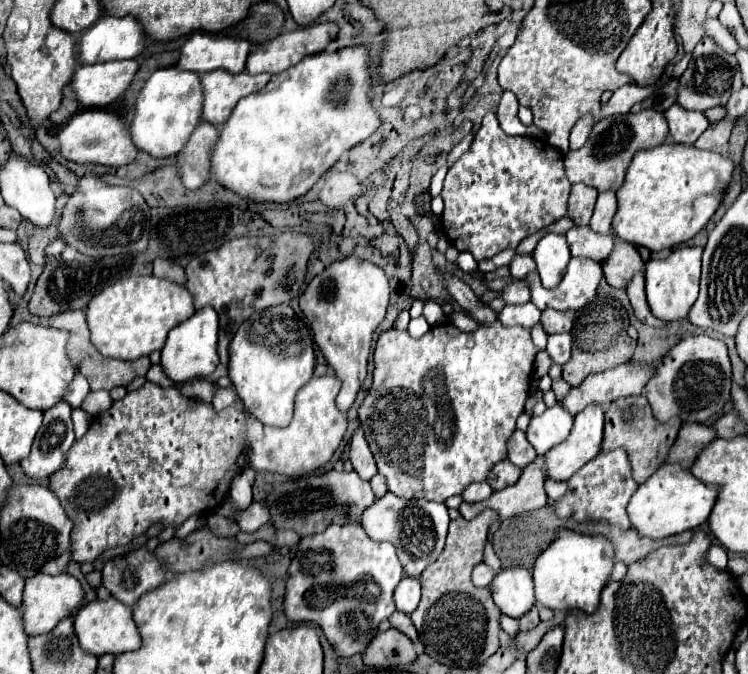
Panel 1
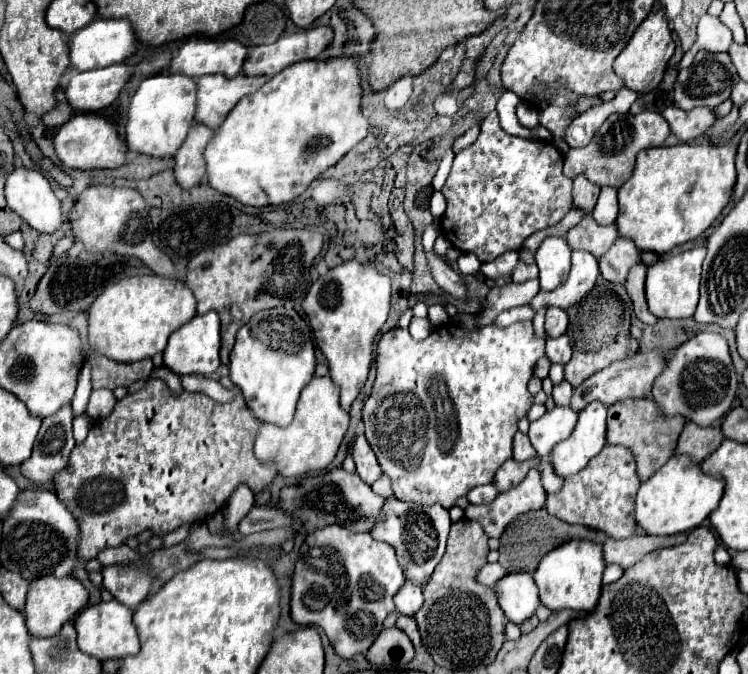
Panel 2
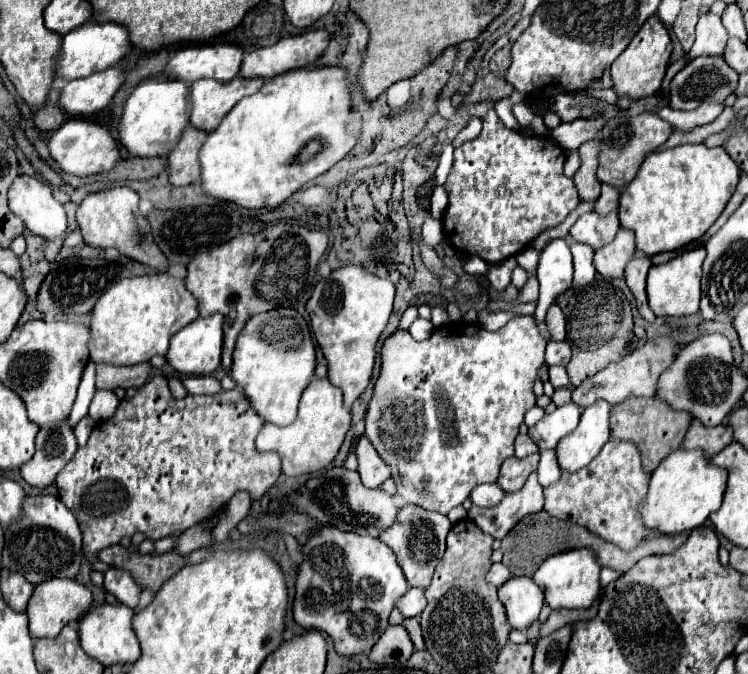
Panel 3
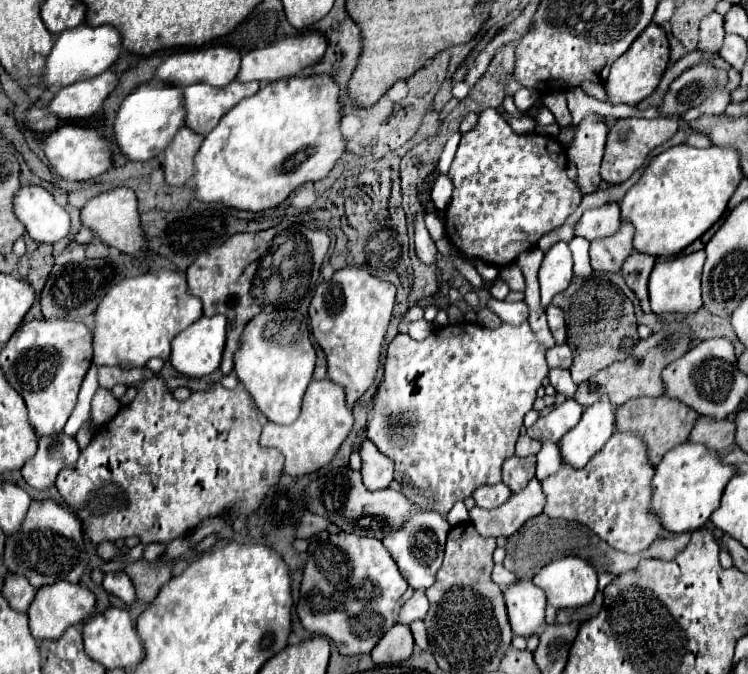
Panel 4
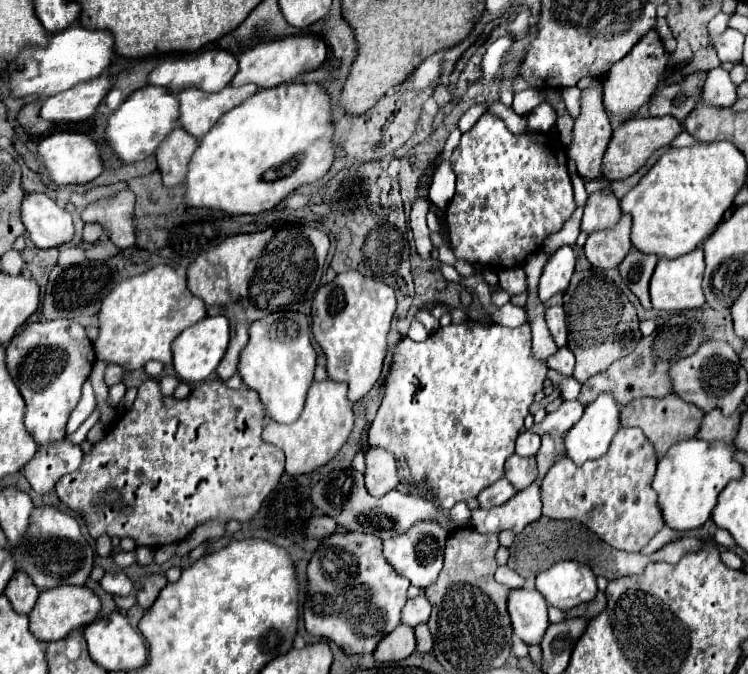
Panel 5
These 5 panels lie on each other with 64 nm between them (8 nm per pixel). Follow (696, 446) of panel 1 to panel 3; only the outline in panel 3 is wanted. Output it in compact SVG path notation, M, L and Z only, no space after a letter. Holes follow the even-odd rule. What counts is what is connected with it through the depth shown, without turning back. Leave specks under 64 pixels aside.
M692 420L692 426L684 438L684 448L702 448L706 456L714 456L732 444L732 428L726 424L720 426L704 426L700 420Z

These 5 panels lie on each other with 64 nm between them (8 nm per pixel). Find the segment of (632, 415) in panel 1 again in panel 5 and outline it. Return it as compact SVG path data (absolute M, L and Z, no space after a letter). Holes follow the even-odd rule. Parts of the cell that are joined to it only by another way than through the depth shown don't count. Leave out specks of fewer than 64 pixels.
M670 394L670 396L664 396L664 398L632 400L630 404L626 404L622 408L622 414L620 414L622 426L638 426L638 428L642 428L642 432L654 444L658 458L662 458L672 444L676 444L680 440L694 438L698 434L698 430L700 430L702 418L704 418L704 412L700 412L698 406L684 402L676 394Z

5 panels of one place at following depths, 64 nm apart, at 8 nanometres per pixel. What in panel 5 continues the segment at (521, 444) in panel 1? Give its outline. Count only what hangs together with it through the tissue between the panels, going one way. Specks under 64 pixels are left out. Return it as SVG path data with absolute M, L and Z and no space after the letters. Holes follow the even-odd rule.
M526 430L516 440L516 454L520 456L536 456L540 450L540 436Z

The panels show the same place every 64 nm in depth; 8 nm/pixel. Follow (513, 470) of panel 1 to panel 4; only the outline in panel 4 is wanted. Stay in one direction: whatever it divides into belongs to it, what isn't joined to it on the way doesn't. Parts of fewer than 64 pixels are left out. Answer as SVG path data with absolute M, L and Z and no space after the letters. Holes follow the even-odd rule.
M512 456L502 466L502 482L510 486L512 492L520 492L536 476L536 456Z

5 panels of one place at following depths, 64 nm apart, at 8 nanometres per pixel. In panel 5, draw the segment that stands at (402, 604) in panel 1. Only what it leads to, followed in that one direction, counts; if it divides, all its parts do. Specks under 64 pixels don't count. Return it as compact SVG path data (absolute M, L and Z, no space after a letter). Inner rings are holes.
M424 596L408 600L402 612L402 622L408 626L416 626L416 624L426 624L430 618L430 610L432 606L428 604L428 600Z

